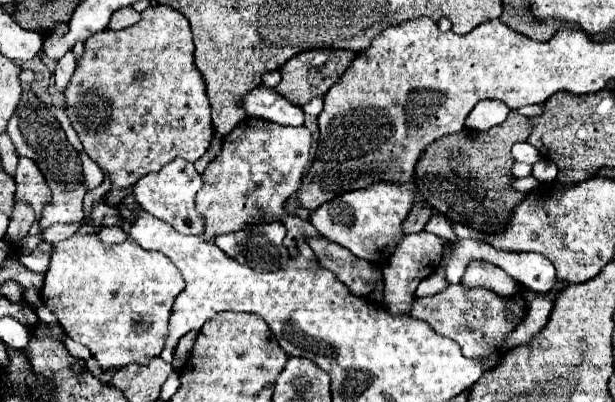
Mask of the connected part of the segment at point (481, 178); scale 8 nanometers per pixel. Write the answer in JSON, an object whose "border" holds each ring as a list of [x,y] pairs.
{"border":[[[512,110],[506,122],[486,132],[464,128],[458,134],[442,136],[440,140],[432,142],[418,160],[416,182],[438,214],[486,234],[500,232],[508,224],[514,206],[524,200],[524,194],[514,192],[510,186],[514,180],[510,172],[514,162],[510,146],[516,142],[526,142],[530,132],[530,118]]]}

